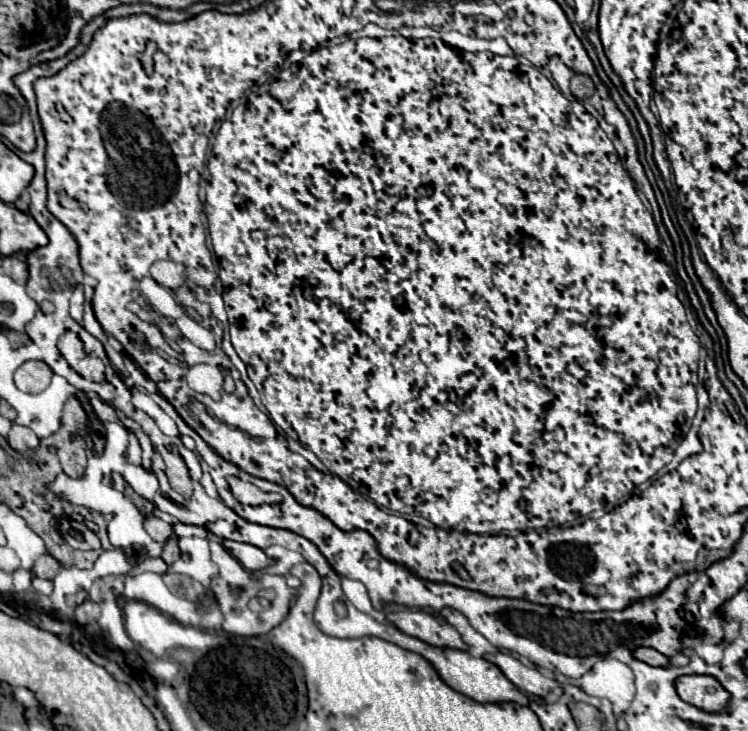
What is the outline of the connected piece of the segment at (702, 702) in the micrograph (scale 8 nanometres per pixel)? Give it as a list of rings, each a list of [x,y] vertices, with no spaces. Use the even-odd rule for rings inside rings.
[[[680,676],[676,680],[676,690],[684,702],[708,714],[726,712],[732,698],[714,676]]]

